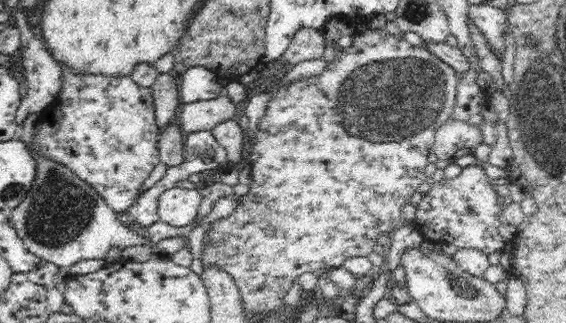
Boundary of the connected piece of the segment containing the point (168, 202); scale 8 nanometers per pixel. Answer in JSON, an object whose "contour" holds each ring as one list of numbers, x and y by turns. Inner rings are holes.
{"contour":[[176,185,159,197,159,220,173,227,184,228,196,221,203,198,196,187,179,189]]}

